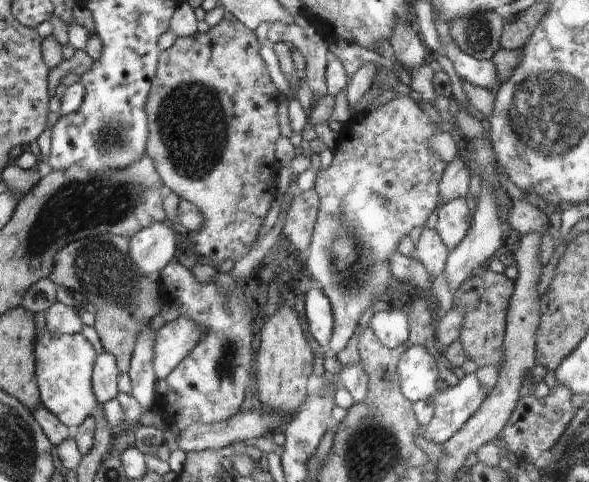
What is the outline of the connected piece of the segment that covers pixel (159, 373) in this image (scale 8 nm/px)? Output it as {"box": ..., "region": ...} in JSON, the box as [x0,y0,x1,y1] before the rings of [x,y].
{"box":[153,315,203,378],"region":[[[180,315],[158,329],[153,356],[155,378],[166,378],[191,353],[203,334],[203,328],[188,315]]]}

